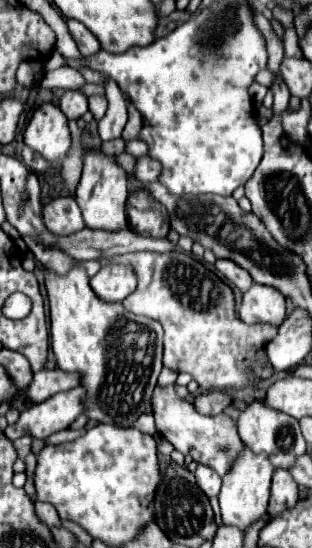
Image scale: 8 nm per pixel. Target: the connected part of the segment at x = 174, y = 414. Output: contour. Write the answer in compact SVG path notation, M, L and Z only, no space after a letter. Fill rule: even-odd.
M174 386L156 388L152 396L152 406L154 406L154 420L158 434L164 436L178 452L190 454L198 464L206 464L214 468L220 476L228 472L234 456L238 456L238 450L242 448L242 440L236 432L236 422L232 418L228 418L226 414L200 416L190 402L182 400L174 392Z

